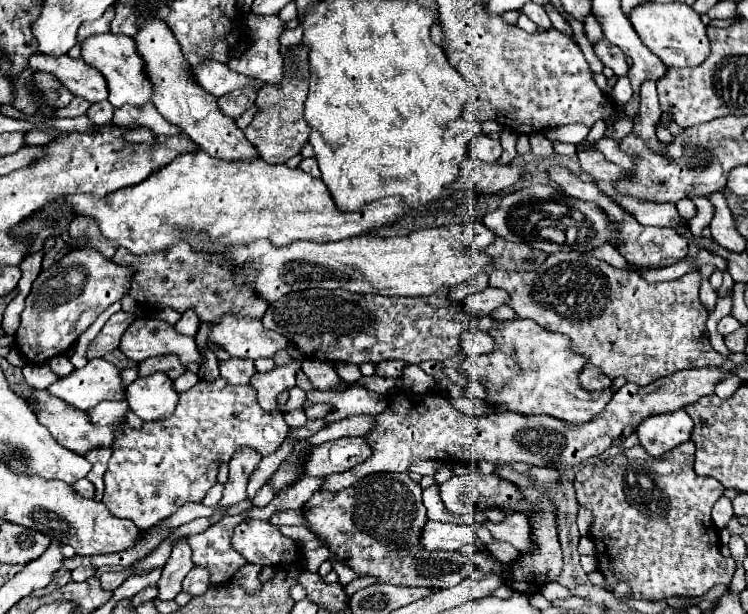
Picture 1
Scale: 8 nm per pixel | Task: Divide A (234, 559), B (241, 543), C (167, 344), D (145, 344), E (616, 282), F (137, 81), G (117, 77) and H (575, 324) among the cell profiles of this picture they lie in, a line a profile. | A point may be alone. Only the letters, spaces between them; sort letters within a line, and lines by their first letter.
A
B
C D
E H
F G

